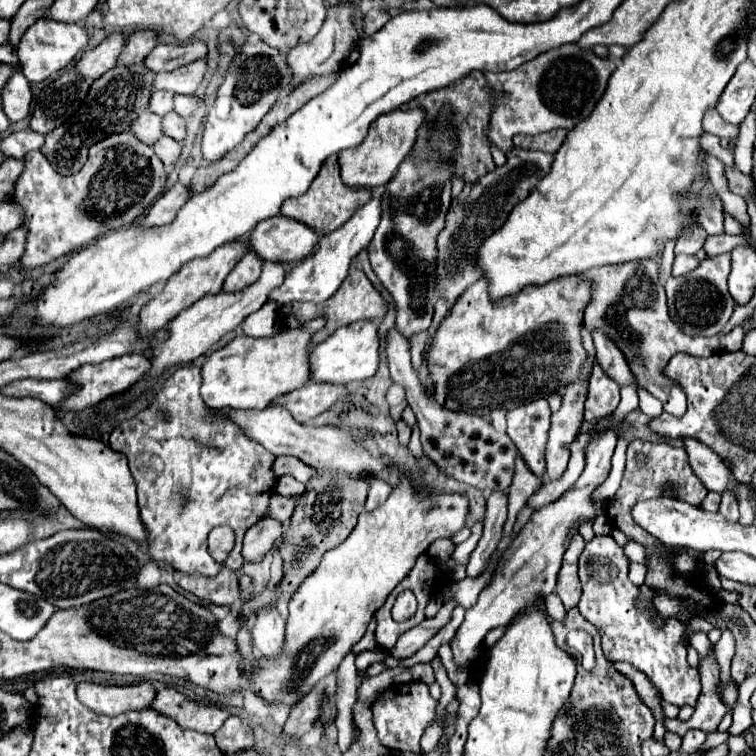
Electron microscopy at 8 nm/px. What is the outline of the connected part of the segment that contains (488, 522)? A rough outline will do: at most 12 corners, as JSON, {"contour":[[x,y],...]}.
{"contour":[[507,495],[487,501],[483,535],[469,557],[467,575],[477,577],[495,551],[507,519]]}

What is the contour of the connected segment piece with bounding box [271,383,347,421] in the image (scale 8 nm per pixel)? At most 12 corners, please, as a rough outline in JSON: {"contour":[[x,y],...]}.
{"contour":[[309,383],[271,405],[309,421],[345,397],[347,385]]}

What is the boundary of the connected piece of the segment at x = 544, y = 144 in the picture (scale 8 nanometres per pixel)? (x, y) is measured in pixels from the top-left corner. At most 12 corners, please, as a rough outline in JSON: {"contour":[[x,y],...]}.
{"contour":[[565,129],[533,135],[517,135],[519,149],[535,149],[555,155],[563,145]]}

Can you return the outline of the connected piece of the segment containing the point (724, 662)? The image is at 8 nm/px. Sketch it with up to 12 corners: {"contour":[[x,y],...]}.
{"contour":[[727,627],[715,643],[721,683],[731,679],[729,665],[735,653],[735,639]]}

